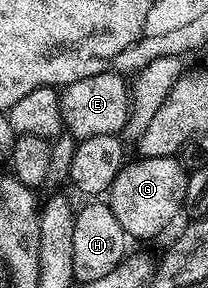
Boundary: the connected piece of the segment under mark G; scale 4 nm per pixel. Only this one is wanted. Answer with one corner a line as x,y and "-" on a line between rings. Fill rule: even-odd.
176,155
139,158
136,161
135,164
131,162
122,168
107,193
107,203
110,210
115,214
115,218
119,218
119,226
123,226
126,236
134,241
147,240
151,236
159,235
180,212
183,212
185,195
187,194
187,182
189,181
189,172

